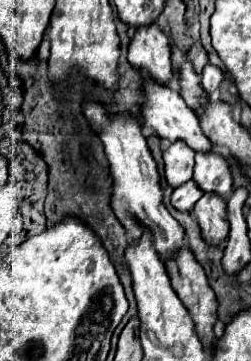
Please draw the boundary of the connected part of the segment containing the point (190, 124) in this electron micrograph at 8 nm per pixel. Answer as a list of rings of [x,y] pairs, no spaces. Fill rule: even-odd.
[[[150,79],[142,81],[142,89],[144,89],[144,95],[146,95],[146,103],[142,107],[144,125],[152,127],[158,137],[168,139],[170,143],[174,143],[174,141],[188,143],[188,147],[194,149],[196,153],[210,153],[212,151],[212,143],[204,135],[204,131],[200,129],[198,117],[194,115],[194,111],[188,109],[188,105],[182,101],[182,97],[178,95],[178,91],[174,91],[170,87],[164,87],[164,85],[158,85],[158,83],[150,81]]]

